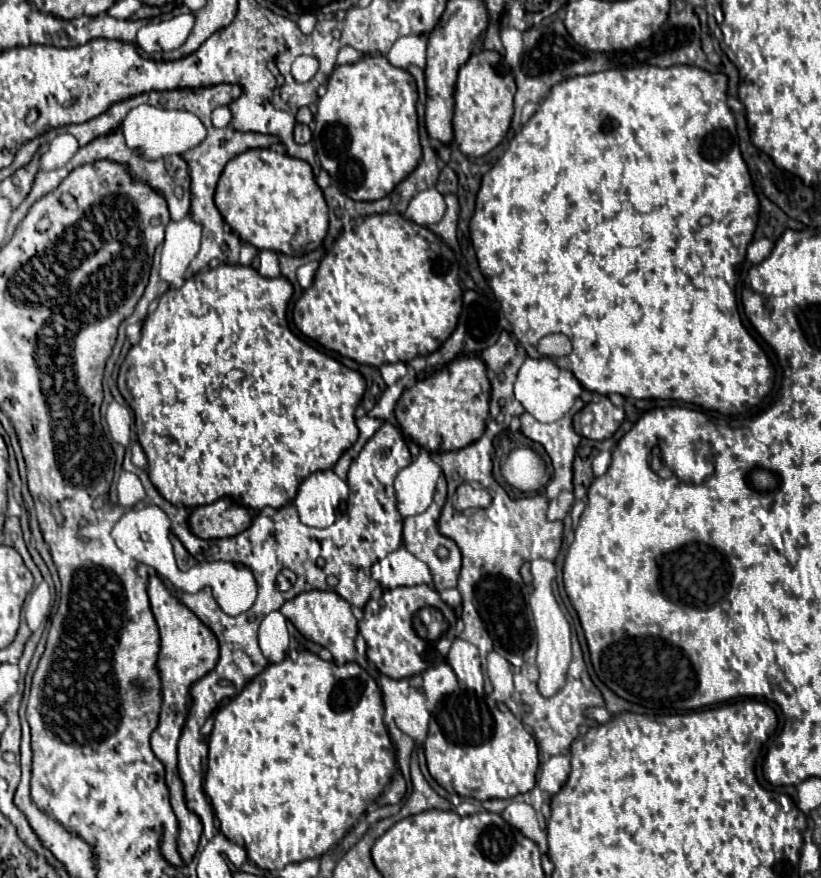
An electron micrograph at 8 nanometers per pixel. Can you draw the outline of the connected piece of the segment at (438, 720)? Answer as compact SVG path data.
M466 689L444 697L432 713L424 753L428 761L428 771L436 779L436 783L448 793L456 793L460 797L472 797L478 801L512 799L518 793L528 793L536 785L538 745L524 727L524 723L518 717L514 717L504 703L492 701L490 705L486 695L476 695Z

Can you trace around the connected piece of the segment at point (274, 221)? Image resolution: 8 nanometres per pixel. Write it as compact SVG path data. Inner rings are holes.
M248 149L230 159L220 175L214 199L232 231L260 251L270 249L302 257L318 249L328 231L328 205L312 177L312 167L272 149Z

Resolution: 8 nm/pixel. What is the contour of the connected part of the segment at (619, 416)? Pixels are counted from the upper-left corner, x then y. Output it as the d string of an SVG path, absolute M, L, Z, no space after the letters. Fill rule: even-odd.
M604 397L598 403L588 403L584 407L584 413L592 413L592 421L588 425L580 423L580 417L576 417L574 427L576 433L588 439L608 439L616 433L620 423L624 421L624 409L610 403L608 397Z

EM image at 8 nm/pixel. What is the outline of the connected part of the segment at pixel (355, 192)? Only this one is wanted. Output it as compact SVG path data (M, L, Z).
M364 55L354 65L338 65L328 79L326 95L318 101L316 127L312 145L318 153L322 167L330 173L336 187L354 201L376 201L392 193L392 189L416 169L422 147L418 141L418 115L416 115L418 91L414 77L400 67L388 63L384 55Z

